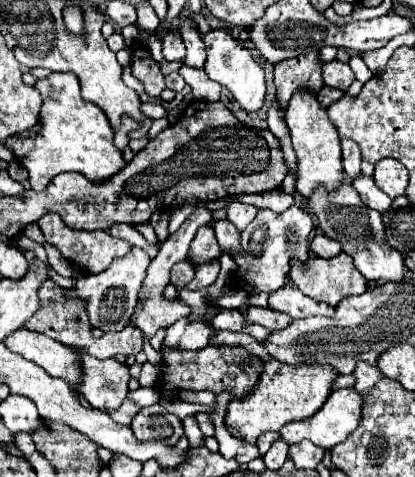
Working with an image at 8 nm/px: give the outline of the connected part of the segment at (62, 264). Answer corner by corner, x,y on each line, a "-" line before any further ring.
46,242
43,247
46,250
48,262
59,275
67,278
74,277
73,268
70,265
70,262
67,261
59,252
59,250
53,245

